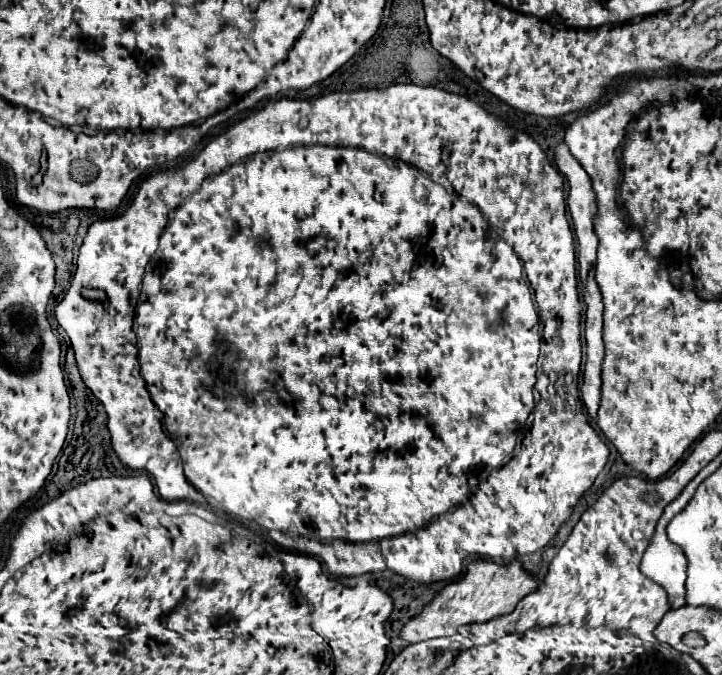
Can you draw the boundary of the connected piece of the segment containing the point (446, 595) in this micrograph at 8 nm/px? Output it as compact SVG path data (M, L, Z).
M476 560L468 564L468 570L460 582L448 584L430 606L422 610L420 616L410 620L406 628L402 628L402 638L408 642L422 642L428 638L452 636L458 632L460 626L472 622L488 622L496 616L508 614L516 608L516 604L530 592L538 588L538 582L524 572L518 564L512 566L498 566L490 560Z

